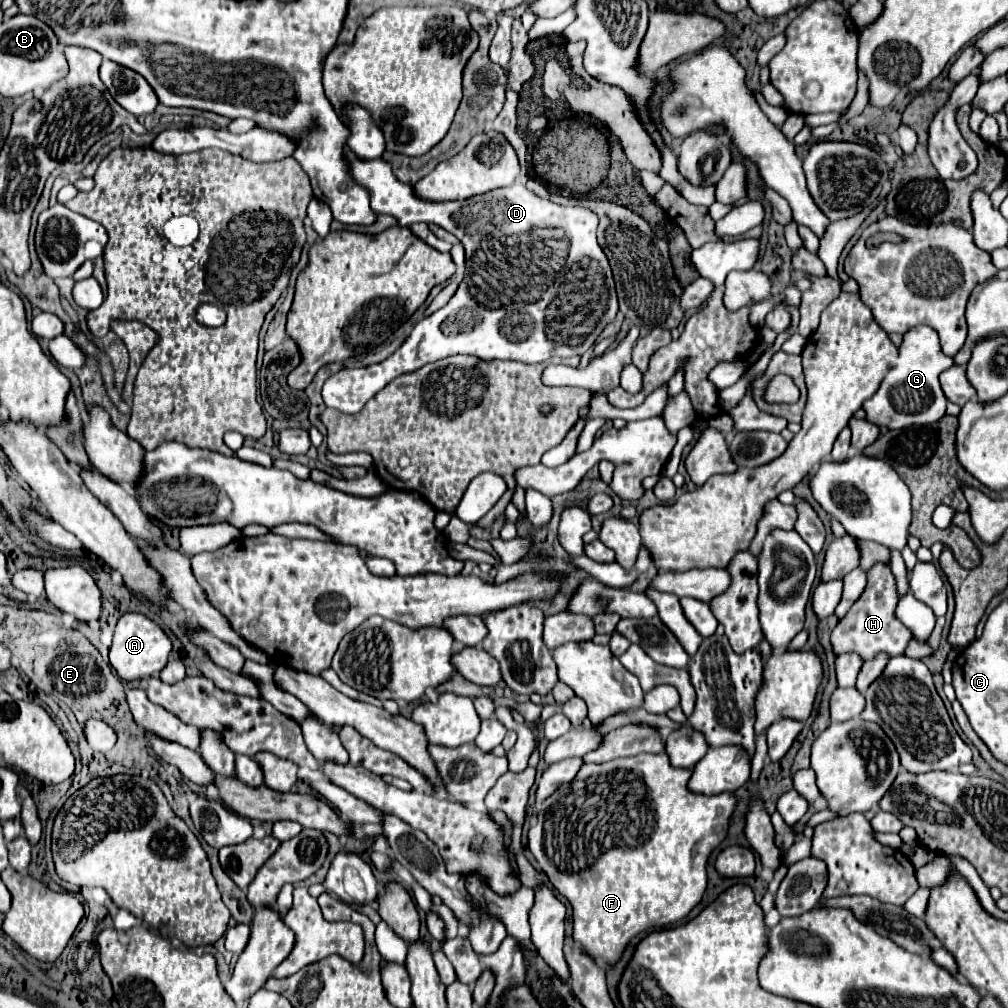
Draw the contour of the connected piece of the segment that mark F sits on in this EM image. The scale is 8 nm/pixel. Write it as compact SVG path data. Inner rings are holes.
M642 753L636 757L624 757L624 759L614 759L608 763L600 763L600 765L582 765L578 775L574 777L572 783L562 785L558 791L554 791L540 807L538 813L538 823L534 829L528 831L528 849L532 851L532 855L536 857L540 871L546 873L550 885L558 891L558 895L566 897L568 903L574 909L574 931L572 931L572 939L574 943L580 943L580 947L584 949L584 953L588 953L590 959L600 961L606 967L614 967L628 943L636 937L642 935L646 931L652 929L664 929L664 927L672 927L678 921L682 921L702 899L704 889L706 889L706 861L708 855L720 845L720 841L726 837L726 829L728 829L728 817L734 811L736 799L730 793L720 793L720 795L692 795L692 791L688 791L686 783L690 779L690 769L676 769L670 767L670 761L664 753Z

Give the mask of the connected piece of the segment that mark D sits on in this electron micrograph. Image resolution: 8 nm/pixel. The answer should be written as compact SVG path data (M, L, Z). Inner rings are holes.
M344 147L344 151L352 169L352 177L370 191L372 211L392 215L396 217L398 225L404 227L422 221L428 225L434 223L456 235L466 251L466 275L450 303L418 321L408 339L388 359L364 369L342 369L336 375L328 377L322 387L322 399L326 407L338 409L342 413L358 413L366 405L366 401L374 397L394 377L458 353L476 355L480 359L510 359L522 363L548 361L556 353L562 353L562 357L564 353L566 357L582 355L594 345L600 331L614 321L618 313L618 299L614 291L612 269L600 245L596 243L598 217L592 211L584 207L562 207L548 199L540 199L520 183L504 189L494 189L464 201L420 201L412 193L410 185L404 185L394 177L392 167L386 161L360 161L352 155L348 147Z

